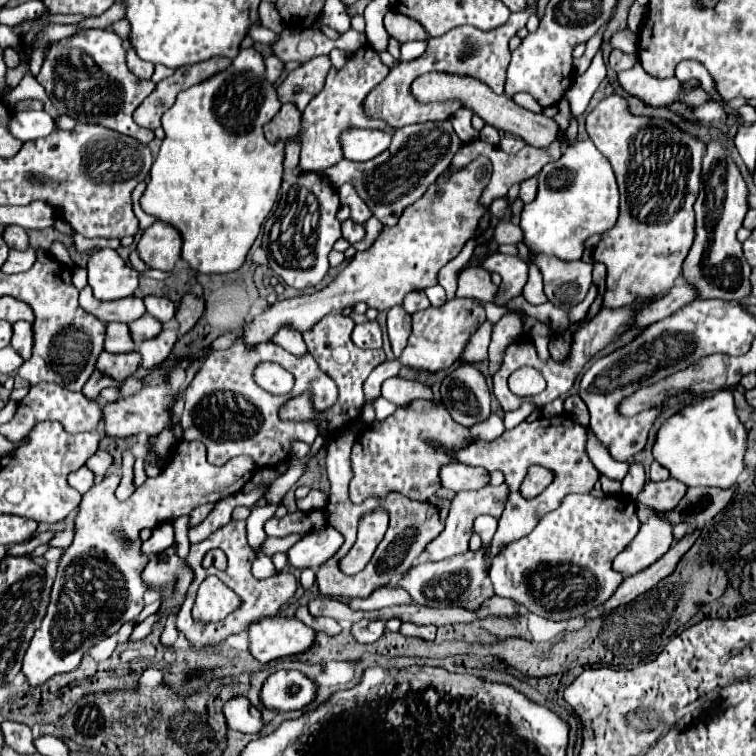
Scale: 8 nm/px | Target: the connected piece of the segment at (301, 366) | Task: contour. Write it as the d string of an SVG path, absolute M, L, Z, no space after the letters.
M237 343L225 351L213 351L185 389L185 409L181 415L183 439L203 441L209 463L213 465L225 465L233 457L249 455L255 467L277 467L291 457L293 441L311 445L317 437L317 427L311 423L285 423L279 419L277 411L289 395L271 395L253 381L253 369L261 361L273 361L289 369L295 375L293 389L321 389L321 411L329 409L337 401L335 381L319 369L311 353L297 357L275 343Z

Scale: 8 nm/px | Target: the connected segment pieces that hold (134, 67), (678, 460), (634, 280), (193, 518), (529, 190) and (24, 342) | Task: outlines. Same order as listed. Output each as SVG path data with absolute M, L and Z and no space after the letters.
M127 51L127 67L141 79L151 79L153 75L153 63L145 63L143 59L137 59L133 51Z
M729 389L709 393L709 397L703 397L695 405L687 405L685 409L673 413L667 417L655 437L653 443L653 457L659 461L663 467L669 469L671 477L679 479L681 483L687 483L689 487L721 487L727 489L737 483L737 477L743 473L743 455L745 455L745 441L747 433L743 423L739 421L733 405L733 395Z
M619 93L605 97L587 115L587 133L595 147L609 159L621 193L617 223L613 229L601 235L601 241L591 253L593 261L607 267L607 291L603 305L609 309L617 309L633 303L635 297L659 297L673 287L695 237L693 203L701 185L701 159L705 153L705 143L681 131L669 119L633 115L629 111L627 99Z
M197 505L197 507L189 513L189 527L199 525L207 515L209 515L209 505Z
M533 177L533 179L523 181L521 187L519 187L519 199L521 199L523 203L529 203L535 195L537 195L537 179Z
M25 321L13 323L11 347L13 347L25 361L29 359L31 347L33 347L33 331L31 331L31 323L25 323Z

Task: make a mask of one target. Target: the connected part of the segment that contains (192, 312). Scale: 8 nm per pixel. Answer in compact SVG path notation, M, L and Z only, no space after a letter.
M193 293L183 295L183 299L175 311L175 319L179 321L179 335L187 333L197 323L197 319L203 315L203 309L205 309L203 297L197 297Z

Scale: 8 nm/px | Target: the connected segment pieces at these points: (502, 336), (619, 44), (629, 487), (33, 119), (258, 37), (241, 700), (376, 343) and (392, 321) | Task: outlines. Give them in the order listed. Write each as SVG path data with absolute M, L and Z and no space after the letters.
M515 311L505 313L495 325L493 325L493 339L489 345L489 371L497 371L503 359L503 351L509 343L515 343L523 333L523 317Z
M629 29L615 33L615 37L613 37L611 43L613 43L617 49L625 51L625 53L637 53L637 35L631 33Z
M631 463L629 473L625 475L623 483L623 493L631 495L633 499L637 497L637 491L641 491L641 487L645 485L645 469L641 463Z
M15 111L9 129L17 139L31 141L51 135L55 129L55 121L45 111Z
M251 27L249 29L249 35L255 39L255 41L259 41L259 43L273 43L273 41L277 41L277 33L273 33L273 31L269 31L269 29L265 29L265 27Z
M231 697L223 705L223 715L227 721L227 727L241 733L255 735L261 731L261 713L249 703L247 697Z
M365 321L361 325L355 325L353 343L361 349L379 349L383 343L379 323L377 321Z
M395 305L393 309L389 309L389 313L387 313L387 333L389 333L389 341L391 341L395 357L401 355L401 351L405 349L409 331L411 331L411 315L405 309L401 309L401 305Z

